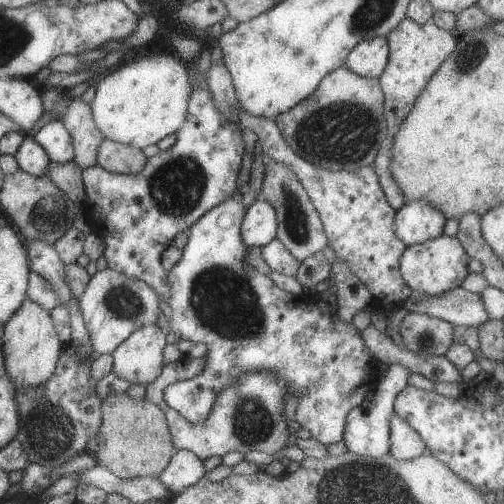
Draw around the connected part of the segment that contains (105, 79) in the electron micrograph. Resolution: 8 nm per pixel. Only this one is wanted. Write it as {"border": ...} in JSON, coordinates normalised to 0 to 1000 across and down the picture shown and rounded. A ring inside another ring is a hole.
{"border":[[[288,97],[282,107],[242,123],[234,135],[204,145],[190,171],[181,214],[206,276],[286,298],[353,264],[369,242],[381,171],[371,129],[347,103],[310,107]]]}

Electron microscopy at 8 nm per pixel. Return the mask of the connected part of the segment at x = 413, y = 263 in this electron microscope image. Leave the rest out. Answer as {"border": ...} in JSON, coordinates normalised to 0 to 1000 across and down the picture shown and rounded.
{"border":[[[881,462],[839,484],[810,488],[794,516],[794,538],[806,565],[823,579],[869,585],[913,569],[931,548],[929,504],[905,470]]]}

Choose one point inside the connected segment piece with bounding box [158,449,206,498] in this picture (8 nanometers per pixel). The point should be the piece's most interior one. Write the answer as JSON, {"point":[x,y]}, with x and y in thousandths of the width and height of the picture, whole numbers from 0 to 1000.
{"point":[365,931]}

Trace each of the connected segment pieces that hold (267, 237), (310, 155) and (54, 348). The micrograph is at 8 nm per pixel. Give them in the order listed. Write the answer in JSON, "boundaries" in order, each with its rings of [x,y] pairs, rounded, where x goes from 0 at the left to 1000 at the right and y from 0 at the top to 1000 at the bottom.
{"boundaries":[[[[526,395],[510,399],[492,413],[480,440],[480,476],[492,492],[520,494],[552,464],[552,429],[544,409]]],[[[681,129],[659,139],[617,190],[544,238],[565,282],[595,313],[655,341],[710,341],[740,329],[770,274],[764,206],[752,155],[718,153]]],[[[52,591],[44,607],[6,647],[6,659],[8,722],[12,722],[12,738],[24,750],[28,766],[67,770],[99,754],[127,687],[107,649],[99,619],[75,599]]]]}

